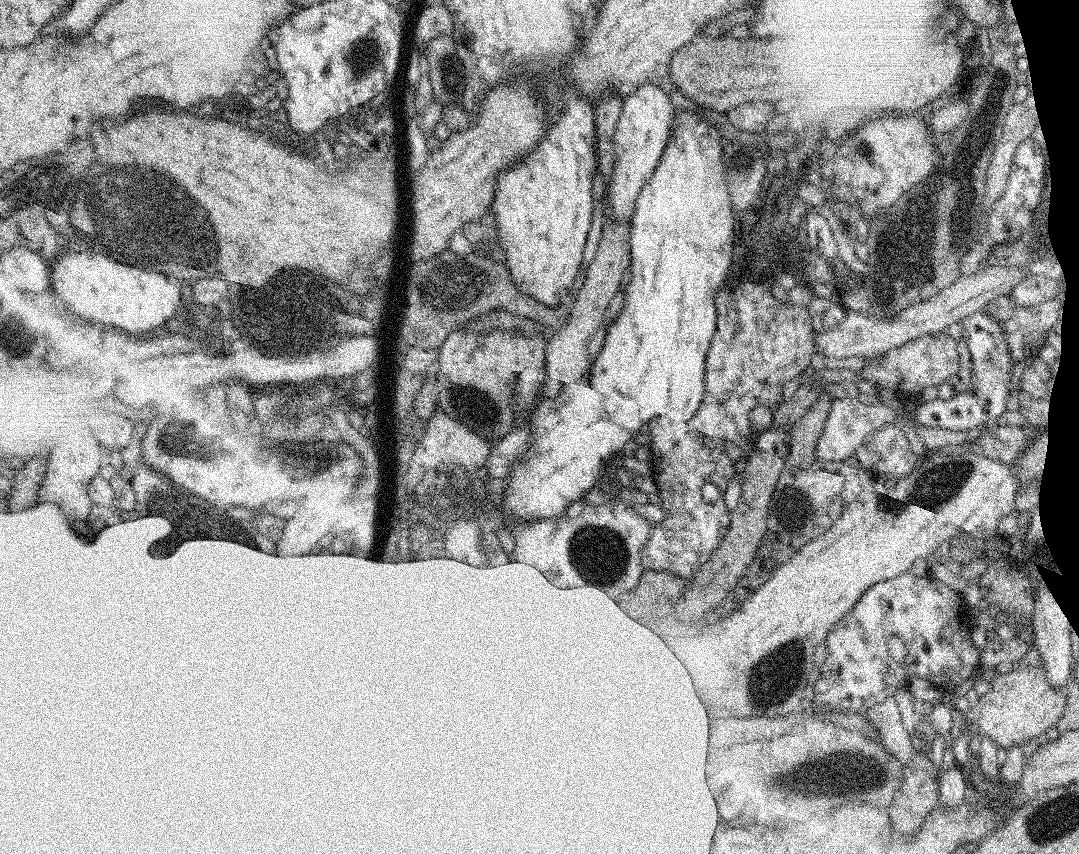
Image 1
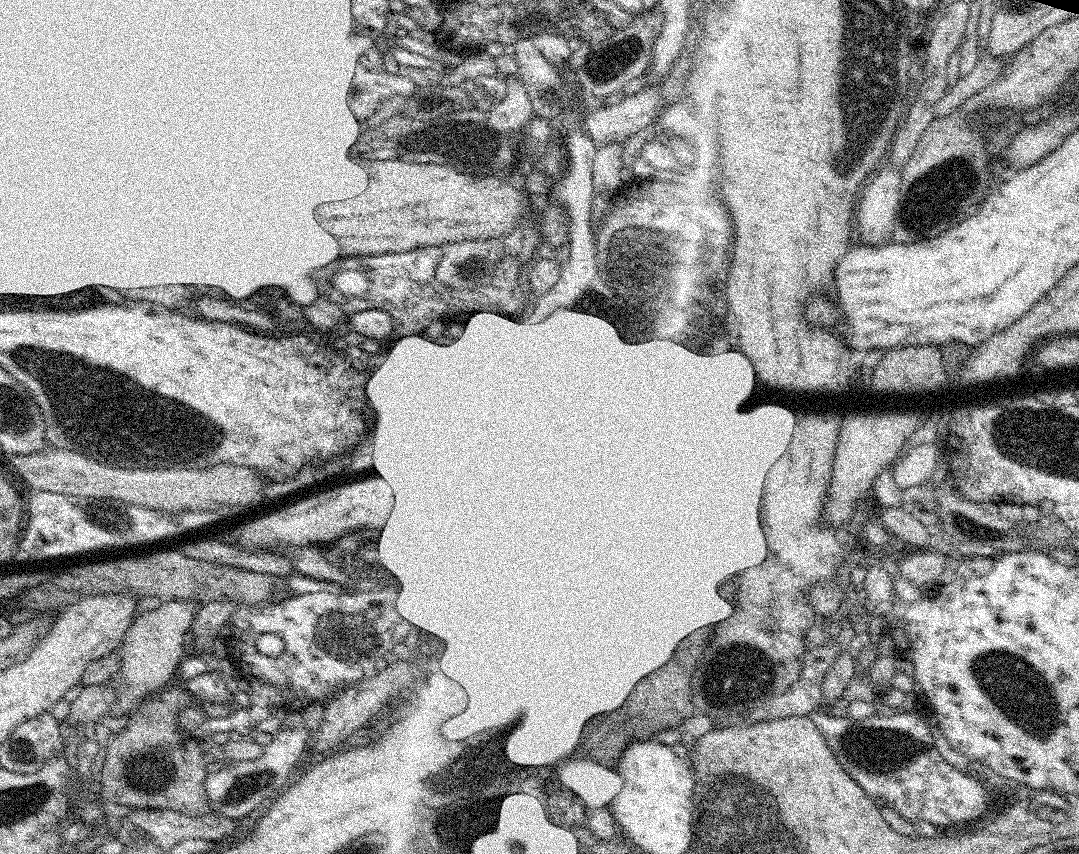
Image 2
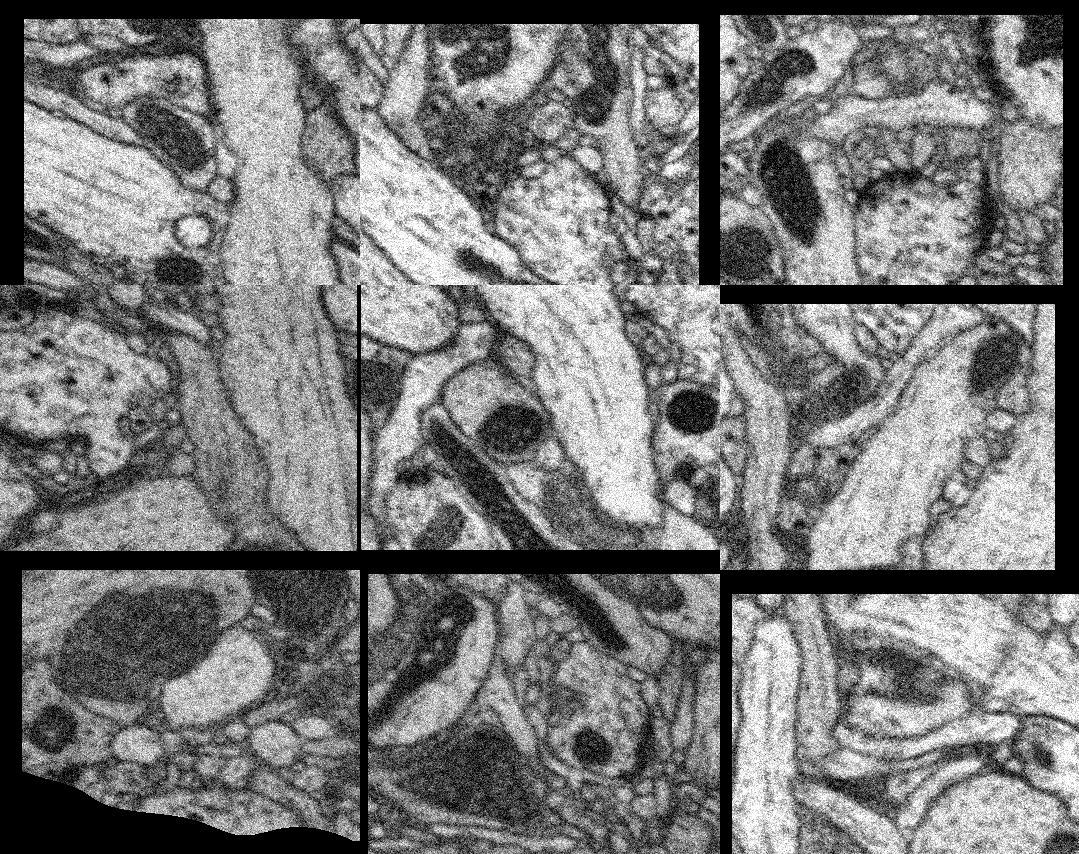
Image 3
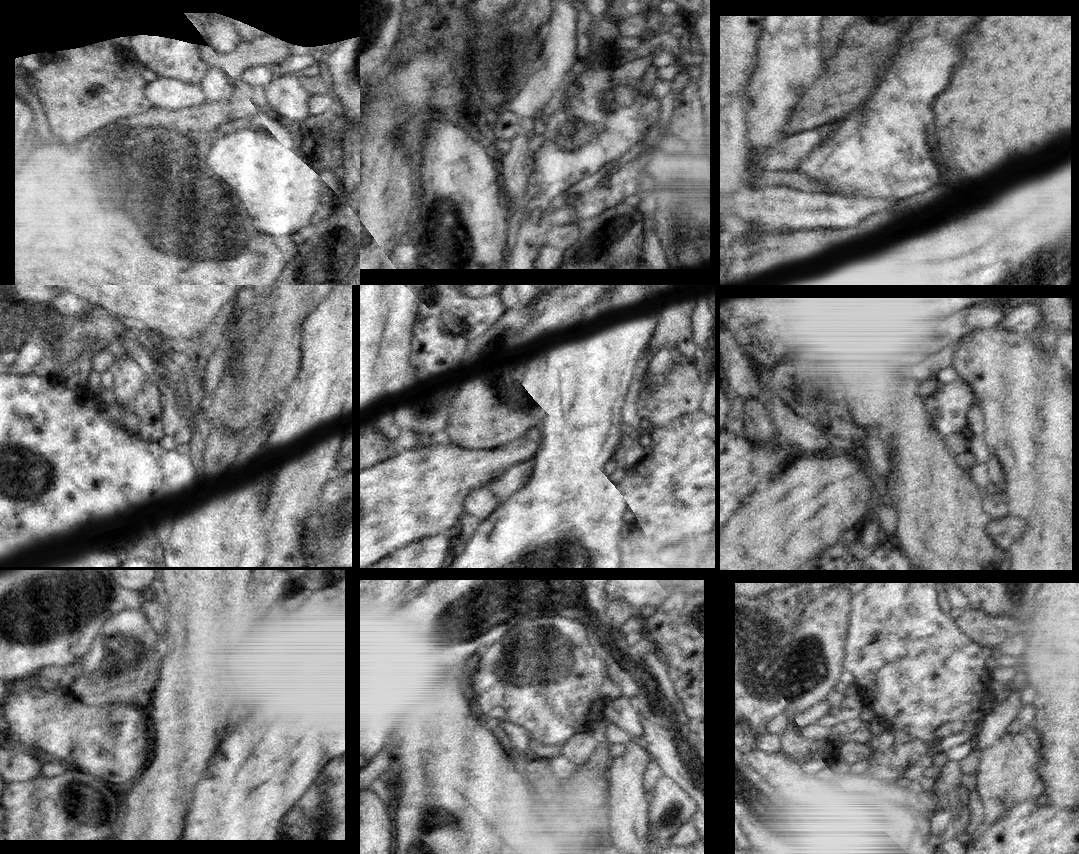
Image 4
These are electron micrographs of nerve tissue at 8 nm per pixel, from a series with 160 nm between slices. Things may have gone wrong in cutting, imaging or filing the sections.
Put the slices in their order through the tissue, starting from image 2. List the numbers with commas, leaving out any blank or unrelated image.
2, 4, 3, 1

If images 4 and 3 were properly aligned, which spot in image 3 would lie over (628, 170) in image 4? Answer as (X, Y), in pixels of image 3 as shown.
(623, 689)

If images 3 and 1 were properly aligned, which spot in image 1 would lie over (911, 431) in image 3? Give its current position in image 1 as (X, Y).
(762, 748)

